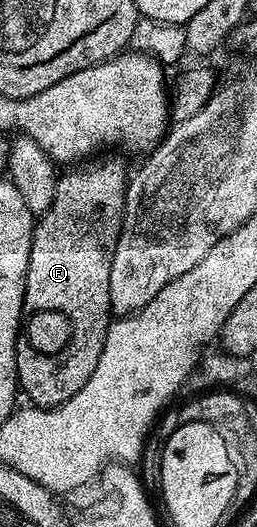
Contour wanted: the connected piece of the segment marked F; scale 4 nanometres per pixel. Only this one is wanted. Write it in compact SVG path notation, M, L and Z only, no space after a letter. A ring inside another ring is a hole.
M94 162L87 164L92 166L84 170L71 168L68 174L59 174L53 204L38 215L35 231L31 234L23 297L25 317L17 340L17 372L20 391L24 395L27 393L26 401L32 406L60 406L69 400L69 396L77 396L77 392L85 388L89 376L93 376L93 368L97 368L97 360L101 360L105 336L113 321L109 272L117 240L123 231L129 170L127 174L126 168L119 162Z

